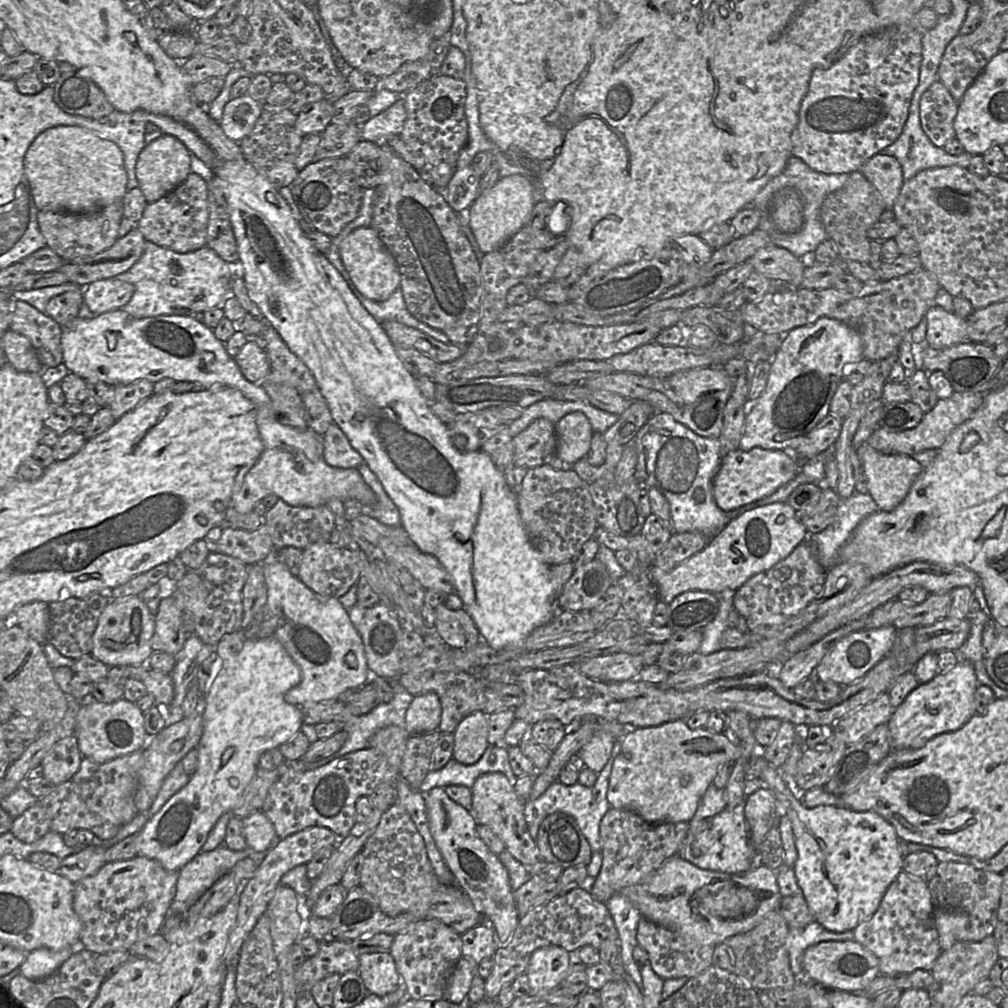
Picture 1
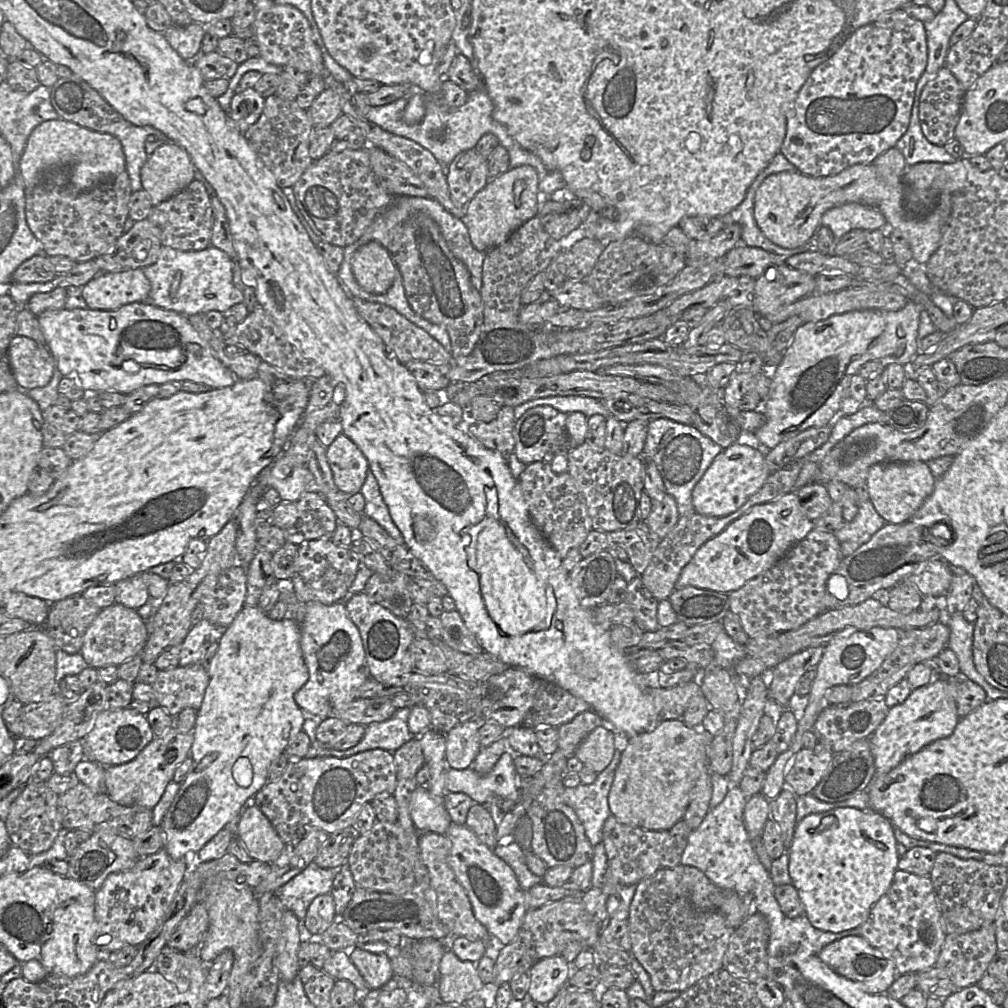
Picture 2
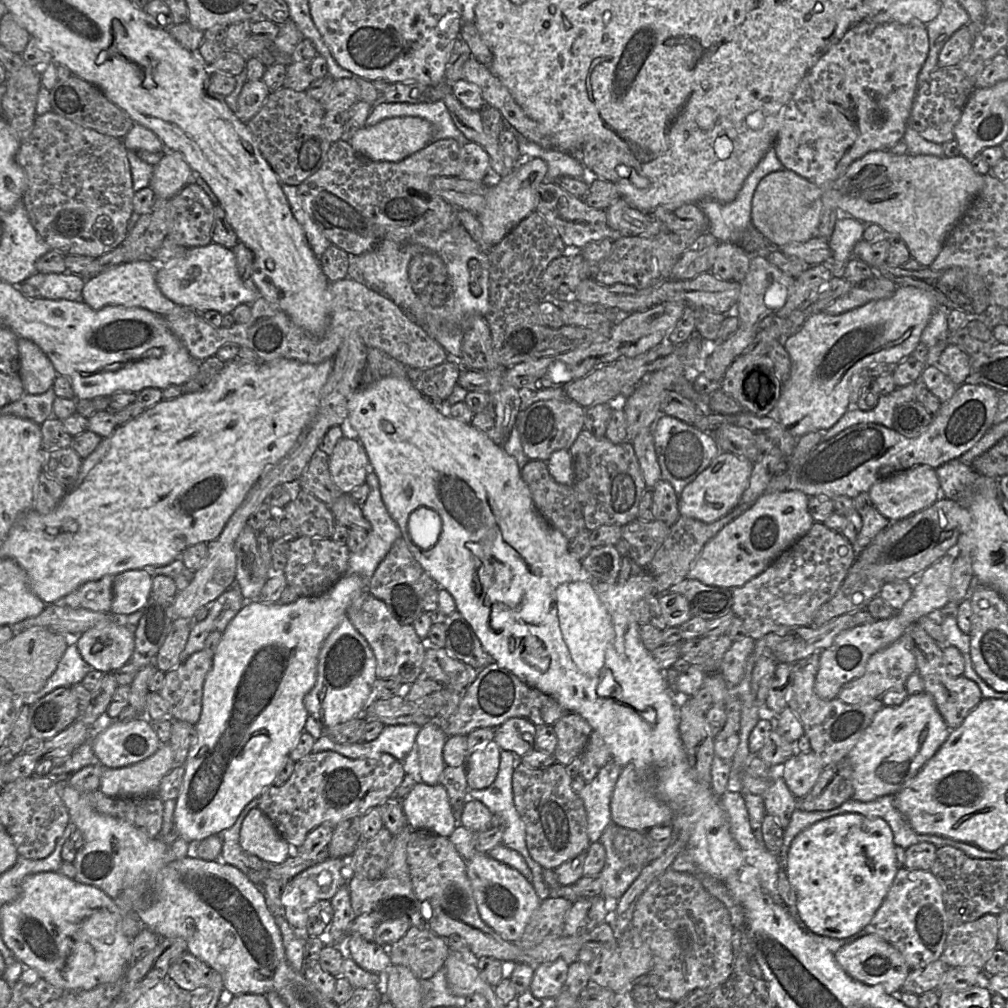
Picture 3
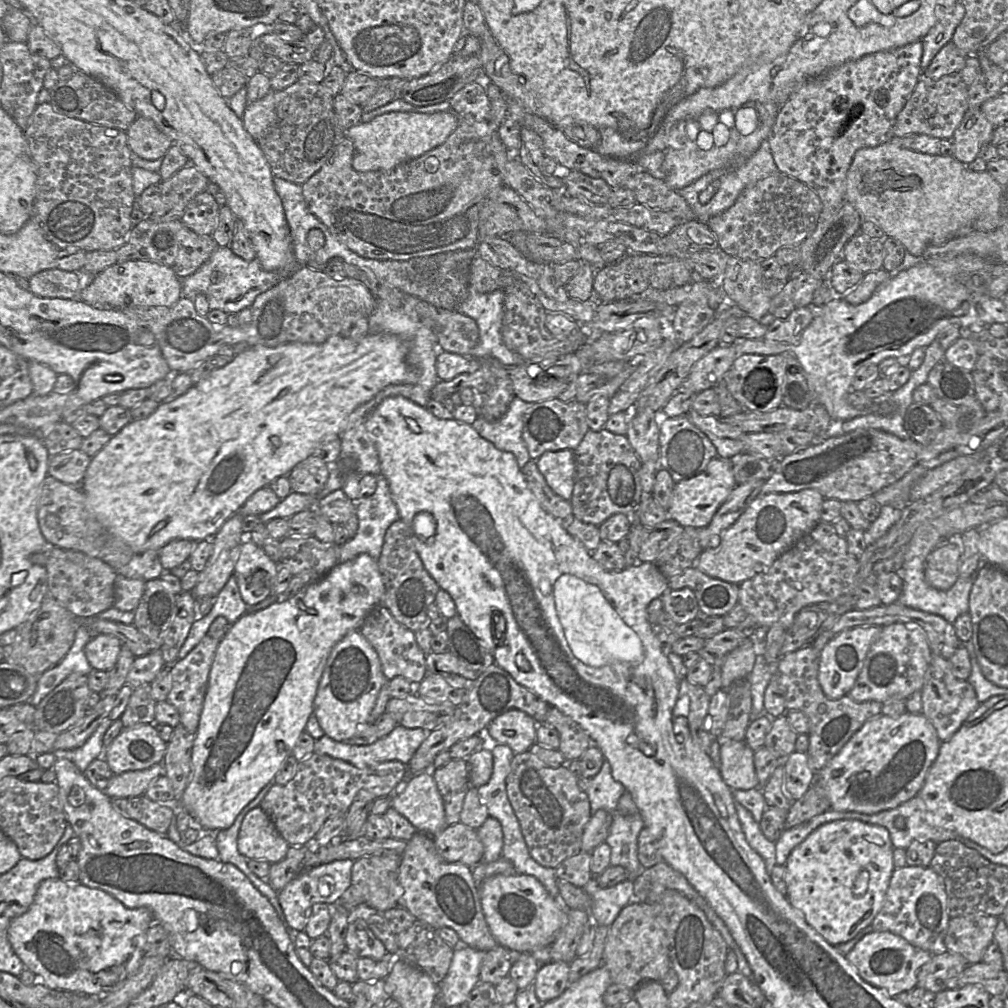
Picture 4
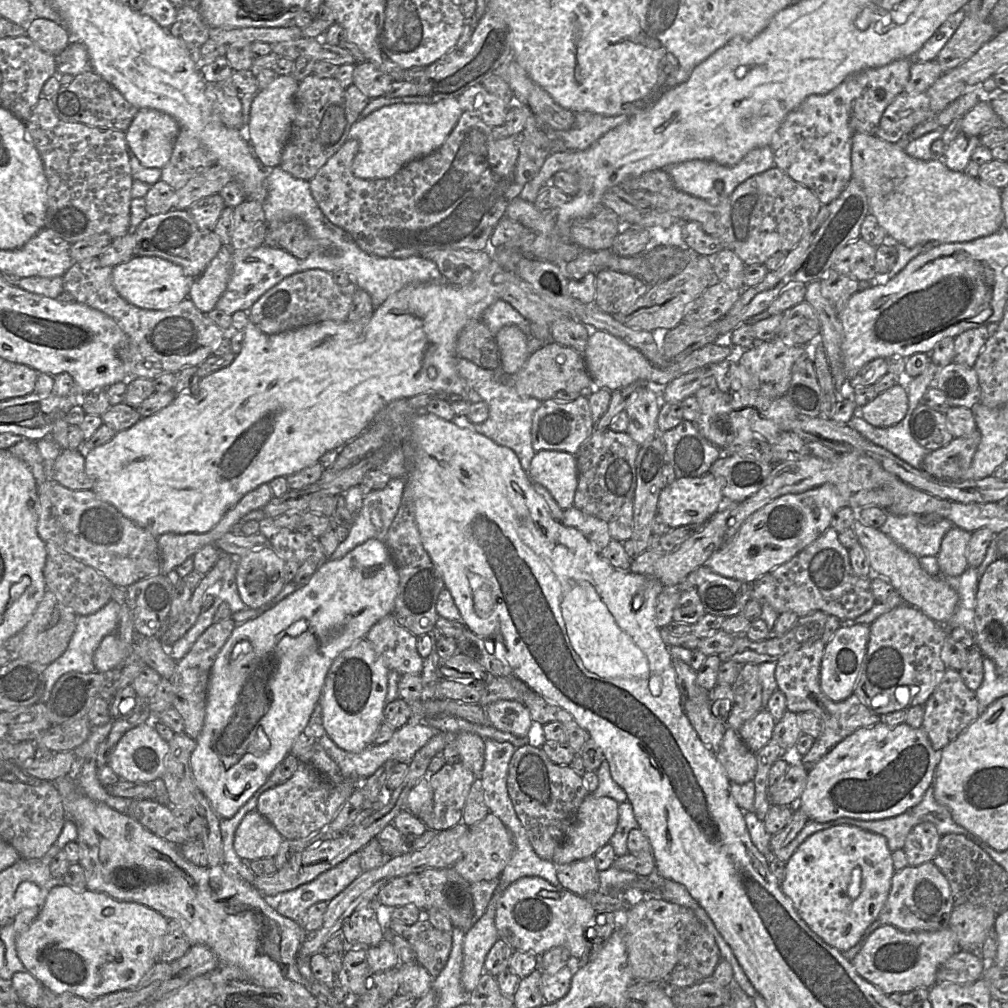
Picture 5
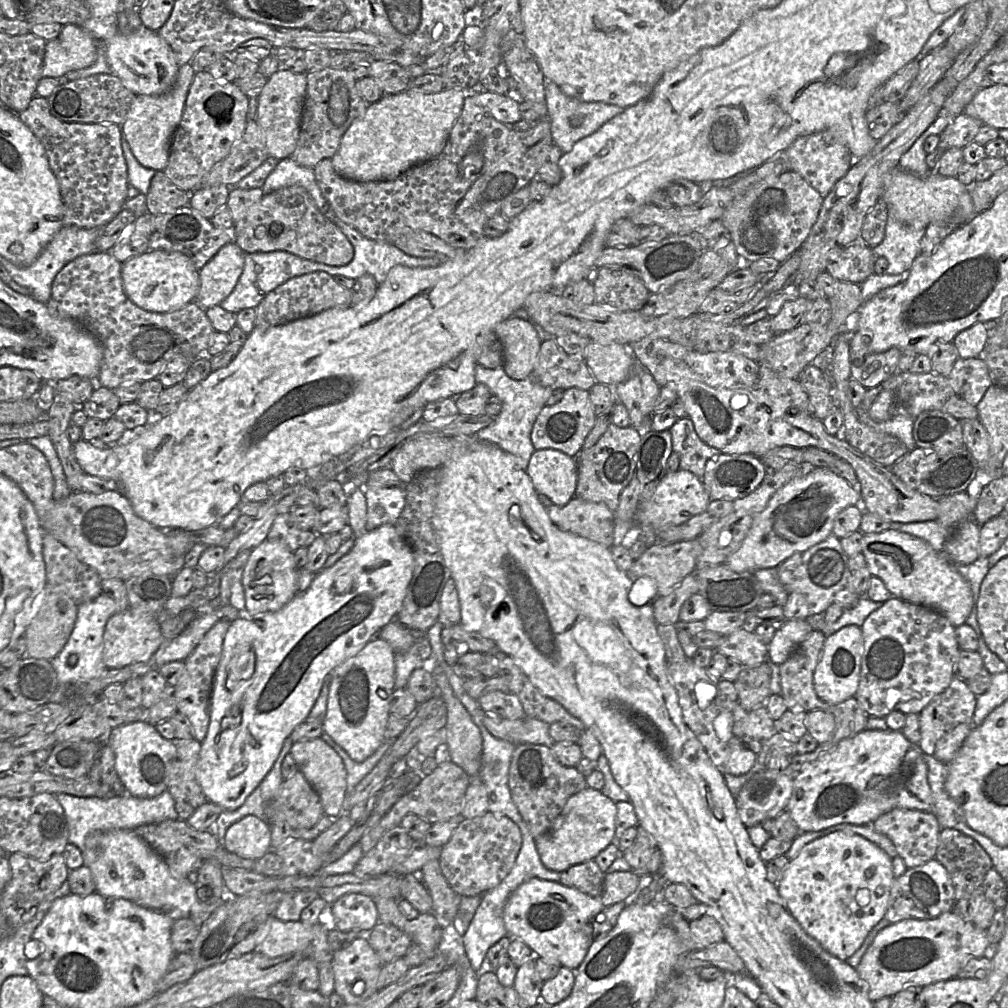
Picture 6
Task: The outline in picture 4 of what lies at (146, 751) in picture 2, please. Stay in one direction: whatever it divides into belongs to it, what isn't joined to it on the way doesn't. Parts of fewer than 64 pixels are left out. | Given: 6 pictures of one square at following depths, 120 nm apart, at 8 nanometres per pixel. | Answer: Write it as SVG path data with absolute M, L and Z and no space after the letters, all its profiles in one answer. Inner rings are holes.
M163 761L144 770L127 771L113 775L103 792L110 799L144 795L150 783L162 775L164 775Z

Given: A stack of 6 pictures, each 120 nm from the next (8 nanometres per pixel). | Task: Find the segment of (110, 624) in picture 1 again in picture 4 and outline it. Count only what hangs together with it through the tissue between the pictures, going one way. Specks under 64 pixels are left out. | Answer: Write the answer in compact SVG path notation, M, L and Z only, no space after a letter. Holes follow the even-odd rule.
M97 634L85 646L85 655L94 670L110 671L118 660L122 642L113 635Z

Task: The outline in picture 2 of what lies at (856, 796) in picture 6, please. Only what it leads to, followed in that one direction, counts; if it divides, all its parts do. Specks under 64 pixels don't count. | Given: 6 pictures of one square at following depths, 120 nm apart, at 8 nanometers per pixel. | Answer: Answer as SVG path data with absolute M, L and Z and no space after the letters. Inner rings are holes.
M936 676L929 684L913 689L901 704L890 707L885 719L869 737L876 775L884 775L907 757L930 743L952 735L960 718L957 714L957 678Z

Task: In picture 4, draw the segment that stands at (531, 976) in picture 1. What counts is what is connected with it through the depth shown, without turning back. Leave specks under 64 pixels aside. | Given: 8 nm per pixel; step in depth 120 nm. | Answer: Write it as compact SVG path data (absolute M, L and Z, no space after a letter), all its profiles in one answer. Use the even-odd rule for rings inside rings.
M551 961L541 964L533 982L537 998L546 1003L559 997L570 985L568 975L567 962Z

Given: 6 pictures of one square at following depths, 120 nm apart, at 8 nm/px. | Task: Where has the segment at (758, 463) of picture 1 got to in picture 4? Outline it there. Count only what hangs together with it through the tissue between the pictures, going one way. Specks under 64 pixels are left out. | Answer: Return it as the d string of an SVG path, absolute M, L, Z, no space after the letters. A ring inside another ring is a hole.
M713 458L700 474L677 482L673 489L668 517L684 527L705 528L736 486L730 459Z

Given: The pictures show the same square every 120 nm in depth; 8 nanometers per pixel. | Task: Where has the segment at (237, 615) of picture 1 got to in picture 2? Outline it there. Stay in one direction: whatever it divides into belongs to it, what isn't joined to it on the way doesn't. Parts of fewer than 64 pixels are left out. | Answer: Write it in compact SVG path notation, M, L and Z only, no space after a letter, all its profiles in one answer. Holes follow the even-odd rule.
M240 565L224 570L213 590L204 596L199 605L203 616L214 625L227 628L245 605L247 568Z

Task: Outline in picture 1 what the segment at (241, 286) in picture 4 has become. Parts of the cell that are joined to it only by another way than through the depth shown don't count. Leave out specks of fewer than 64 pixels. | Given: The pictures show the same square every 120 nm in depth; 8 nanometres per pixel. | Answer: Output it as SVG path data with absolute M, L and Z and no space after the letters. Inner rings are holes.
M145 241L144 251L139 260L127 271L115 276L117 279L131 283L135 287L130 301L122 308L135 318L158 315L189 315L202 319L203 312L221 307L223 301L231 294L235 267L221 259L207 245L192 252L178 253L168 248Z

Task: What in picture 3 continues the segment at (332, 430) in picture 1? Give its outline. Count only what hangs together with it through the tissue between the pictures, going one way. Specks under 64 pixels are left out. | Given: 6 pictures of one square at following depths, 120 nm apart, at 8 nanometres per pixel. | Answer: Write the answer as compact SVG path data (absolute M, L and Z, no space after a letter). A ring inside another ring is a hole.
M342 437L328 461L333 482L343 494L351 494L372 472L367 453L356 438Z

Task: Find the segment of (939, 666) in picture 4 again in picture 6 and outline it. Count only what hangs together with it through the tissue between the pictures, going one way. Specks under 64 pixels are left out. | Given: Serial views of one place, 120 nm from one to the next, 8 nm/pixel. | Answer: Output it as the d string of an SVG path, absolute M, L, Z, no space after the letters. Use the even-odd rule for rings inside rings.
M954 676L950 685L937 695L920 713L920 750L934 755L936 743L959 724L972 724L977 696L967 683Z

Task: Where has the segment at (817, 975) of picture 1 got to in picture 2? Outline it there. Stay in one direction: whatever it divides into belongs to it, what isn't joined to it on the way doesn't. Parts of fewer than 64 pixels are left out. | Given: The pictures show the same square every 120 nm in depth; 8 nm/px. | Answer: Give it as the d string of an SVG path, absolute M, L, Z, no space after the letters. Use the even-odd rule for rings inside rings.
M848 936L825 946L818 957L841 976L860 984L870 994L886 994L899 976L895 964L861 936Z

